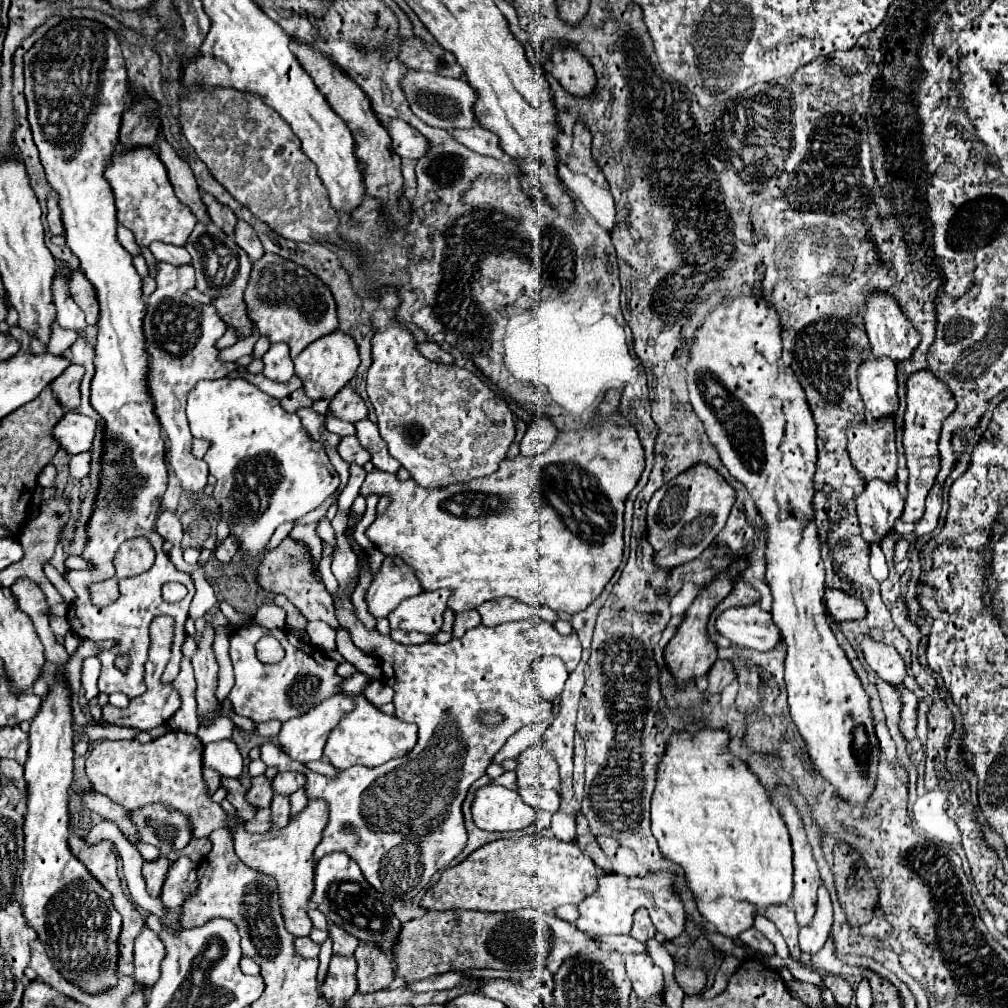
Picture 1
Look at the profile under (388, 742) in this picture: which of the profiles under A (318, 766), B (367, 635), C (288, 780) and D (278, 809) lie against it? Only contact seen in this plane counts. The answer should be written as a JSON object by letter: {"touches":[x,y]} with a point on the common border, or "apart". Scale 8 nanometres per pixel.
{"A":{"touches":[331,763]},"B":{"touches":[392,758]},"C":"apart","D":"apart"}

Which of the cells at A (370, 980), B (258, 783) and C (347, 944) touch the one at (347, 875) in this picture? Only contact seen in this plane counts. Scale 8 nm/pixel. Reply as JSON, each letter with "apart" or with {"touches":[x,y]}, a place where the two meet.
{"A":{"touches":[377,946]},"B":"apart","C":{"touches":[344,930]}}

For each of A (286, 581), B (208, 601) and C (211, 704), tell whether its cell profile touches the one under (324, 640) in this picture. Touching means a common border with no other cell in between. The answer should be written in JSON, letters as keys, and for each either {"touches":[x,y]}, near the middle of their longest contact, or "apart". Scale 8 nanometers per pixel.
{"A":{"touches":[323,622]},"B":"apart","C":"apart"}

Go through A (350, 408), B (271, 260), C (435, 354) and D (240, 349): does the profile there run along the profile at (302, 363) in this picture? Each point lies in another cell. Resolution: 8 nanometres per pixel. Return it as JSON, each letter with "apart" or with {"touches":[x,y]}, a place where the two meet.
{"A":{"touches":[337,391]},"B":{"touches":[315,340]},"C":"apart","D":"apart"}

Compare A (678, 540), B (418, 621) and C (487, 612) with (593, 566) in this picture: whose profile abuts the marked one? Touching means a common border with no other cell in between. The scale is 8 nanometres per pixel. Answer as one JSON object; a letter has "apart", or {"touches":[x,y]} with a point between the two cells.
{"A":"apart","B":{"touches":[442,588]},"C":{"touches":[504,596]}}

